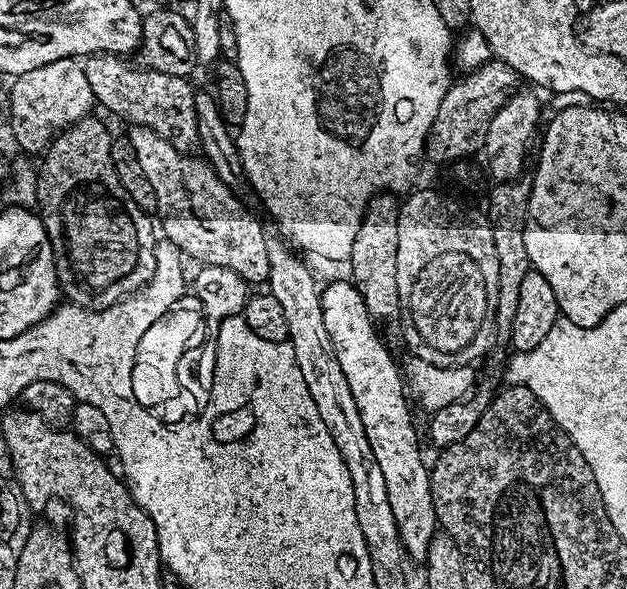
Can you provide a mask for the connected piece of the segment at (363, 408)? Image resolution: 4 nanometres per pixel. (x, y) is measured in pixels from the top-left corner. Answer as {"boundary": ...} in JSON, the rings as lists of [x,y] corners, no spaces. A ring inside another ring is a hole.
{"boundary":[[[350,280],[335,281],[321,293],[325,331],[333,339],[333,351],[337,351],[337,363],[345,371],[345,380],[353,390],[353,399],[357,402],[357,411],[361,411],[361,423],[365,423],[365,435],[369,435],[369,444],[373,446],[373,455],[377,455],[377,464],[381,466],[381,475],[385,475],[385,487],[389,490],[389,503],[393,506],[393,519],[397,519],[399,538],[403,540],[403,552],[419,563],[426,562],[429,543],[437,531],[433,495],[431,494],[431,474],[428,462],[423,462],[423,453],[419,450],[419,437],[415,434],[415,425],[411,422],[411,409],[407,406],[408,394],[405,392],[405,377],[395,366],[391,353],[386,349],[384,338],[375,324],[371,322],[369,311],[363,297]]]}

